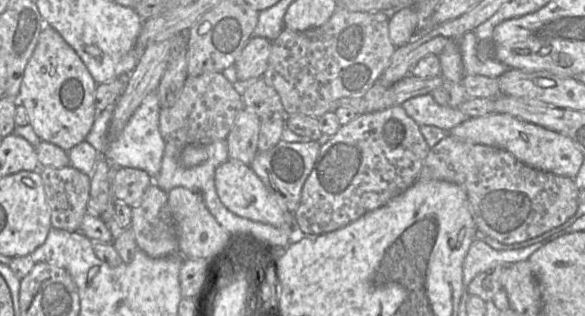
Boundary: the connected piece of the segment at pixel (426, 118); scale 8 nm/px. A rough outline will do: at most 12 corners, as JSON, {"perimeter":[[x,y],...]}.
{"perimeter":[[430,93],[401,106],[419,126],[448,133],[468,119]]}

